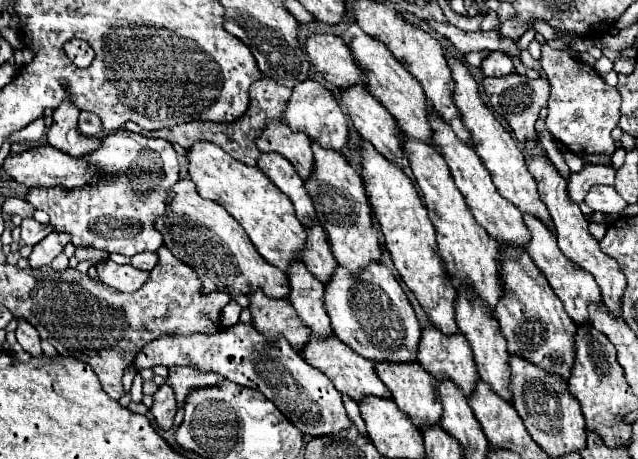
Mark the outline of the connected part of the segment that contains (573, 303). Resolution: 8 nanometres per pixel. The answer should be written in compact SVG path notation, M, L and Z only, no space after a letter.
M523 216L525 218L525 224L531 232L531 242L527 244L527 254L533 258L535 266L543 272L543 276L547 278L549 286L553 288L553 292L559 296L559 300L563 302L565 306L565 312L571 316L571 320L575 324L591 324L591 316L589 316L589 310L587 306L589 304L601 304L601 292L599 292L599 286L595 282L595 278L587 276L587 272L579 272L579 268L575 268L567 256L559 250L557 246L557 238L551 230L547 230L541 220L537 220L535 216Z

